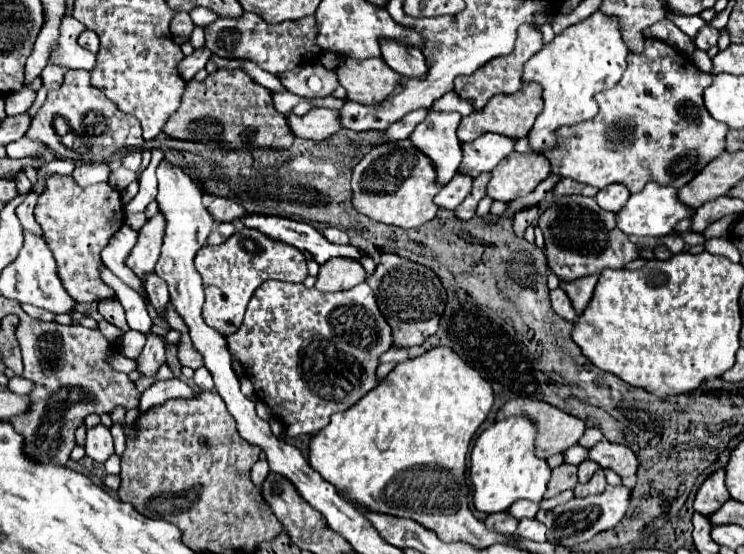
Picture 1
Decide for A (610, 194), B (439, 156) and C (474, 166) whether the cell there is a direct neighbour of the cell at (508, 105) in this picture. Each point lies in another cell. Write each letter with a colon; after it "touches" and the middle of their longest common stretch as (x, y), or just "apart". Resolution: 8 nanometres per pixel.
A: apart
B: touches (457, 130)
C: touches (492, 132)

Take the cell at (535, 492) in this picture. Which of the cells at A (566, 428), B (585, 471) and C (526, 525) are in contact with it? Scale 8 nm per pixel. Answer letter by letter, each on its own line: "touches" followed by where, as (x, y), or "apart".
A: touches (537, 434)
B: apart
C: apart

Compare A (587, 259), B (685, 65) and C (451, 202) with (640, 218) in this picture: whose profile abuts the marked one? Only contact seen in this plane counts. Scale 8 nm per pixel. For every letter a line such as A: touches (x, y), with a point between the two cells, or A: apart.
A: touches (618, 227)
B: touches (656, 184)
C: apart

